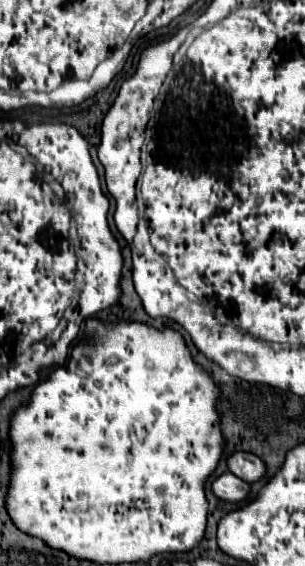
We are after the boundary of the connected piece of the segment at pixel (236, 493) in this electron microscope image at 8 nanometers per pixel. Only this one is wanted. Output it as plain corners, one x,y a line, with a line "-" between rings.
224,472
220,474
214,482
212,482
212,492
222,498
222,500
230,500
230,502
240,502
248,496
250,492
250,484
240,480
238,476
234,476
232,472

